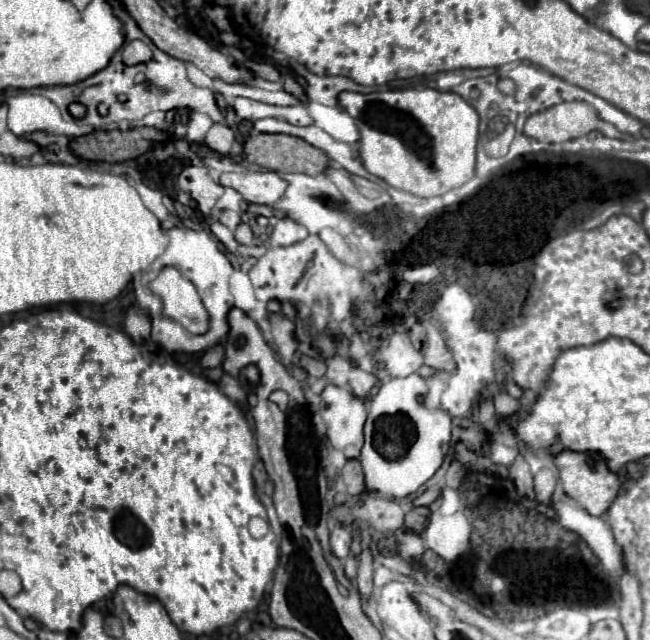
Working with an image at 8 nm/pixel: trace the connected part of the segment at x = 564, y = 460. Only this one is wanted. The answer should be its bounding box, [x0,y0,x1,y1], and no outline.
[553,450,621,516]

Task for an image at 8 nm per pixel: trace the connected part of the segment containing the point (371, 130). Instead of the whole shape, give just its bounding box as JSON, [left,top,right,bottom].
[339,87,479,198]

